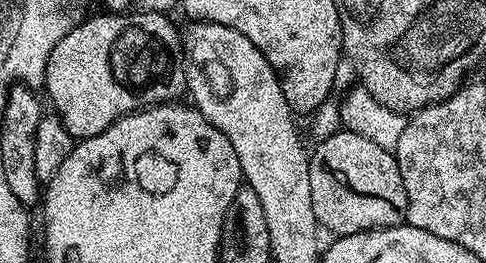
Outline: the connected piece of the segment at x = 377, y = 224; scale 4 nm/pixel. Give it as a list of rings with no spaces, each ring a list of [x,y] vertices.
[[[346,131],[330,133],[318,144],[309,153],[309,191],[313,195],[315,220],[326,232],[328,229],[331,235],[348,237],[354,233],[368,233],[371,229],[391,229],[406,222],[407,192],[392,150],[377,147],[377,143],[369,143],[362,135]]]

